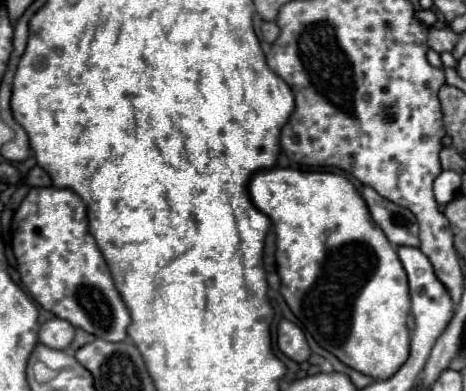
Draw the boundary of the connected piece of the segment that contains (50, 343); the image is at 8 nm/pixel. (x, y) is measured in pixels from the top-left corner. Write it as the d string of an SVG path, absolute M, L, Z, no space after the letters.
M53 317L41 325L39 343L51 349L67 349L73 341L73 335L75 335L75 327L69 321Z

